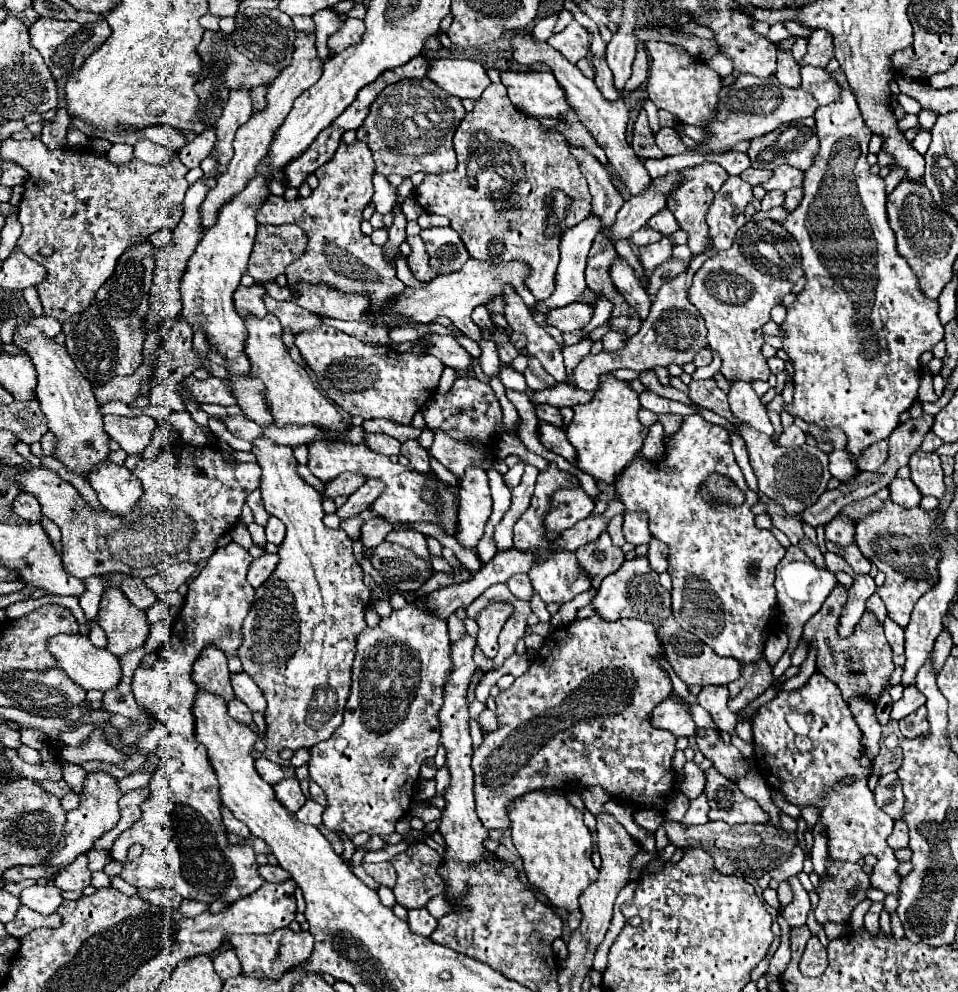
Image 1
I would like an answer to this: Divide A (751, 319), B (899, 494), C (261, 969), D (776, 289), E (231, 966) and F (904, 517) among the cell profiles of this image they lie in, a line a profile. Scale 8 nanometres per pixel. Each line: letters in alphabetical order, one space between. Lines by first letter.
A D
B
C
E
F

